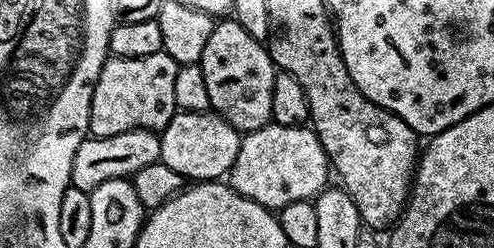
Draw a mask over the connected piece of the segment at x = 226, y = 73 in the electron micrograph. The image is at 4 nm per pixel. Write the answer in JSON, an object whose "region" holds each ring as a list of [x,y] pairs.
{"region":[[[232,17],[223,18],[214,24],[212,37],[208,37],[208,45],[204,45],[200,66],[204,73],[204,86],[208,88],[210,110],[224,117],[228,125],[235,127],[239,133],[245,133],[260,129],[265,123],[271,122],[272,85],[276,68],[263,40],[252,37],[252,33],[248,33],[248,29],[244,29]]]}

